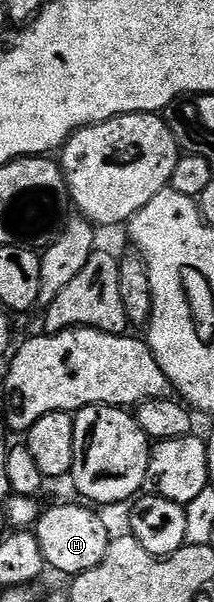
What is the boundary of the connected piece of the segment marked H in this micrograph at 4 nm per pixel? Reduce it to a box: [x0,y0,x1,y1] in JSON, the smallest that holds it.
[32,503,112,577]

